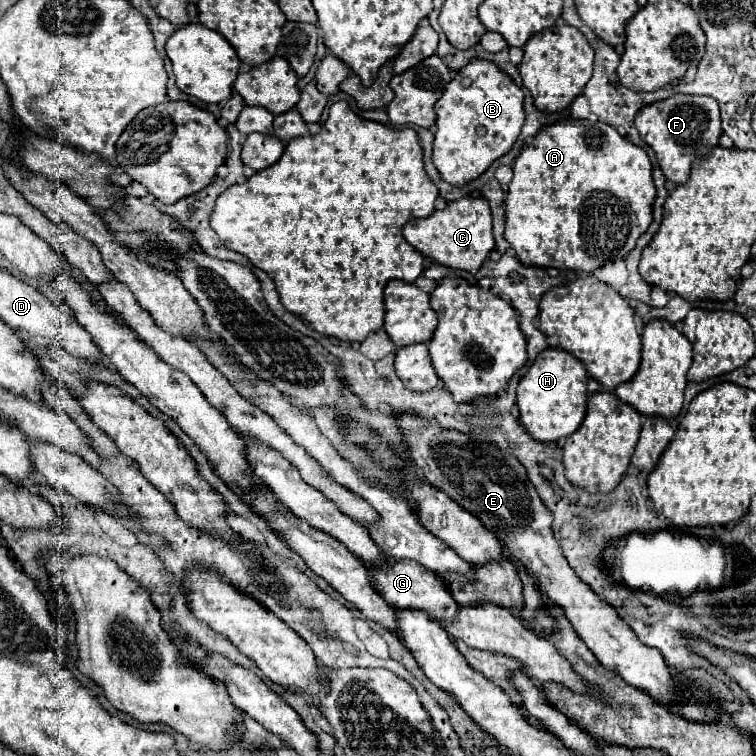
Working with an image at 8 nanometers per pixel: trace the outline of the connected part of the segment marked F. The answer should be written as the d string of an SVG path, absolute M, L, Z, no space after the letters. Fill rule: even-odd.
M675 94L667 100L659 100L641 108L639 116L635 118L635 128L639 130L641 138L653 148L665 178L673 180L675 184L685 184L695 156L705 154L719 142L721 136L719 106L711 96Z

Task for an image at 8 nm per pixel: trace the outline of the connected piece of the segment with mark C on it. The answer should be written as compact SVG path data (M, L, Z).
M463 196L455 202L449 202L443 210L435 210L427 218L409 220L403 228L403 236L411 246L415 246L433 262L475 274L495 246L491 226L491 208L487 200Z

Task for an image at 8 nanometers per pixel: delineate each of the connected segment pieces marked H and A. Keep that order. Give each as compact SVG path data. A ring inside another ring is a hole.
M545 348L533 366L519 380L517 408L525 430L539 442L557 442L573 434L585 416L587 402L587 370L583 364L561 348Z
M565 120L565 122L555 122L547 124L541 128L541 132L533 138L529 146L525 146L519 154L519 158L513 164L513 180L507 186L507 198L505 198L505 240L511 244L515 250L517 258L523 264L531 266L553 266L553 268L571 268L571 270L585 270L591 272L607 262L613 262L617 258L625 258L633 248L637 238L647 230L651 224L651 206L655 200L655 184L651 176L651 160L647 152L635 144L631 144L627 138L623 138L613 126L607 126L605 122L599 120Z

